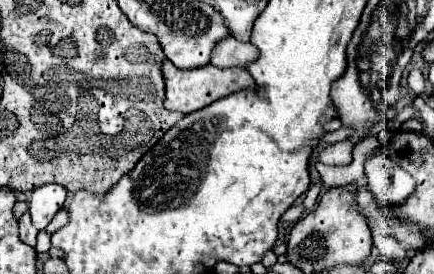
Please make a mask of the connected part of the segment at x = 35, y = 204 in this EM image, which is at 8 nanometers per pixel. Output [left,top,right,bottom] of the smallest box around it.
[30,184,68,230]

